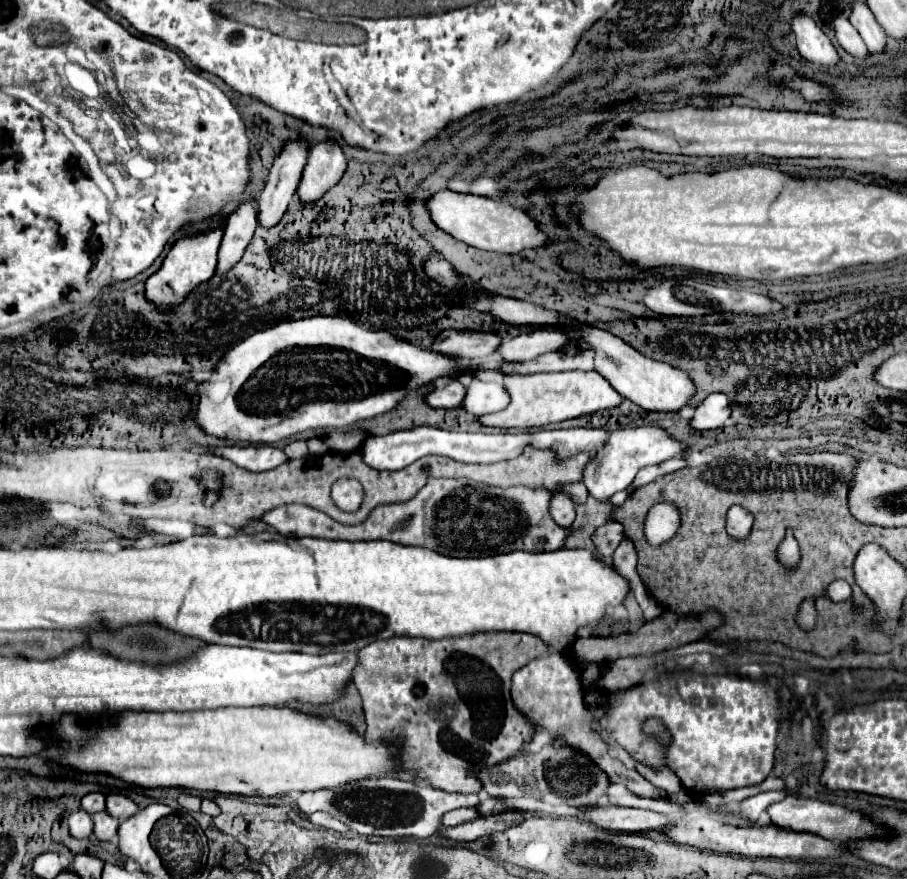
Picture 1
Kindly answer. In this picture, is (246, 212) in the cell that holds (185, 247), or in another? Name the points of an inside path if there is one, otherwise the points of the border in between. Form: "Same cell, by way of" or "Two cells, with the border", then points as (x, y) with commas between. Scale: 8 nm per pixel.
Two cells, with the border (216, 273), (219, 249), (222, 243), (225, 225), (227, 225), (226, 218)

